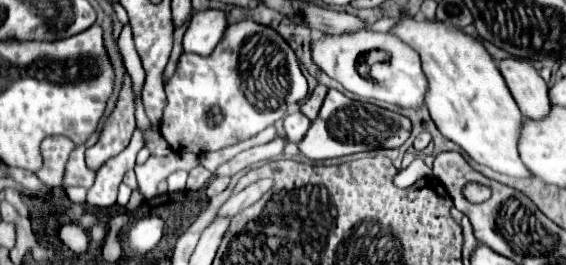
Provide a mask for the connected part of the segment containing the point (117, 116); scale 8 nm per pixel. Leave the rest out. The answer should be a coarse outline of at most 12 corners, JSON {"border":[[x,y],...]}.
{"border":[[126,74],[100,140],[86,148],[96,170],[128,146],[135,129],[132,80]]}

